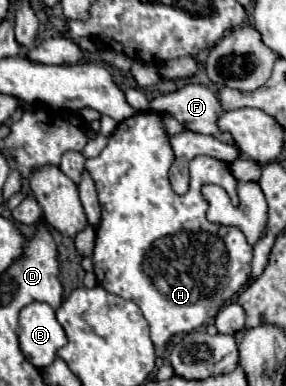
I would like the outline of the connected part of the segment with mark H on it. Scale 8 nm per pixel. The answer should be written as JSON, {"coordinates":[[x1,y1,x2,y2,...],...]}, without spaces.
{"coordinates":[[154,111,128,117,118,123,104,151,96,159,86,159,86,169,96,183,102,207,102,221,96,231,96,245,92,253,98,285,122,299,134,301,142,309,150,325,150,339,156,347,166,347,172,335,190,333,214,319,222,305,228,303,246,283,252,261,252,247,238,227,218,225,206,219,208,203,200,193,204,183,216,183,226,189,232,205,238,205,236,179,230,165,206,155,194,157,190,161,190,189,184,197,176,195,168,183,168,169,174,163,174,151,170,149,162,121,164,115]]}

